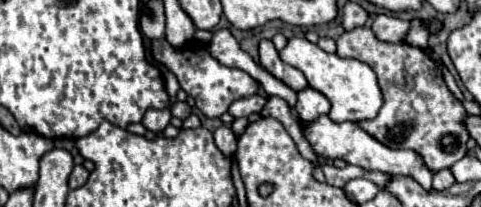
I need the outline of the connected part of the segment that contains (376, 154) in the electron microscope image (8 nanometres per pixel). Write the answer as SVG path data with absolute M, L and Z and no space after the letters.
M321 116L315 122L309 122L309 128L303 128L305 136L309 138L315 154L321 154L323 158L343 158L347 164L361 166L365 170L379 170L389 174L403 174L415 178L425 190L431 188L433 172L425 166L423 156L419 156L413 150L393 150L385 144L373 140L367 132L361 132L361 128L355 122L333 122L329 116Z

